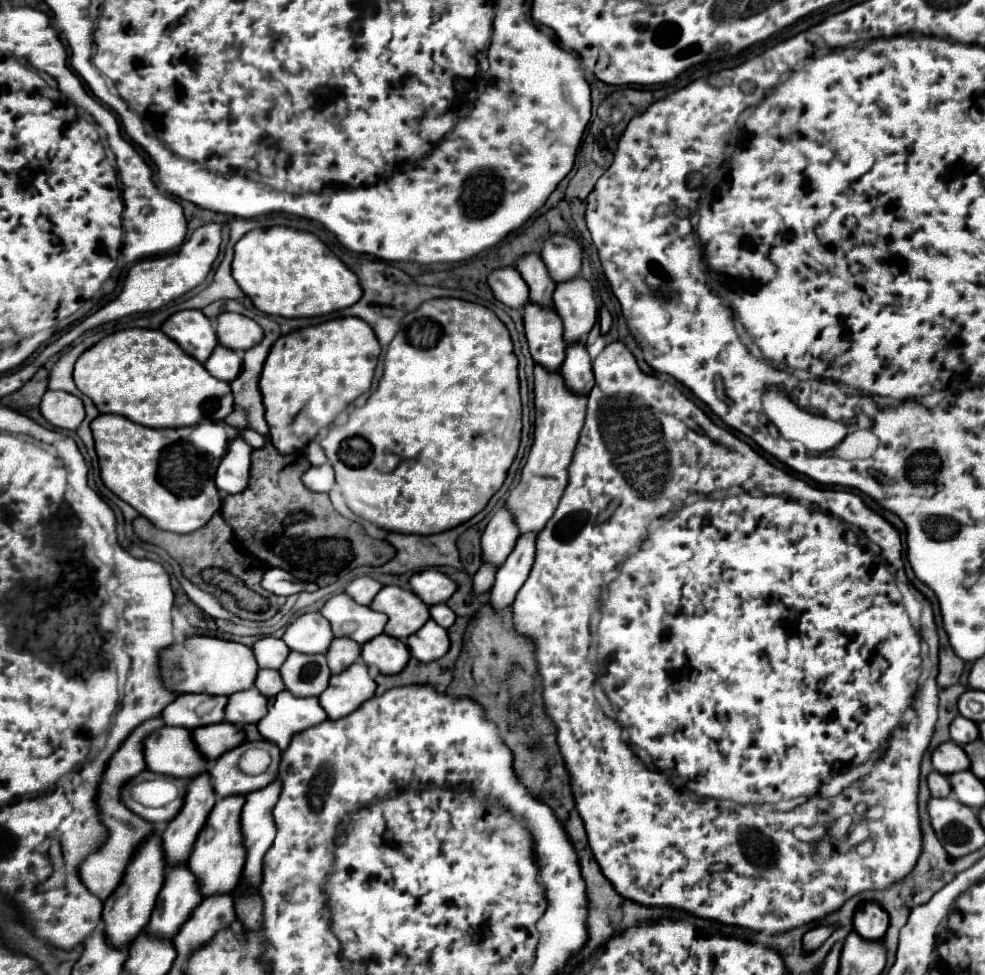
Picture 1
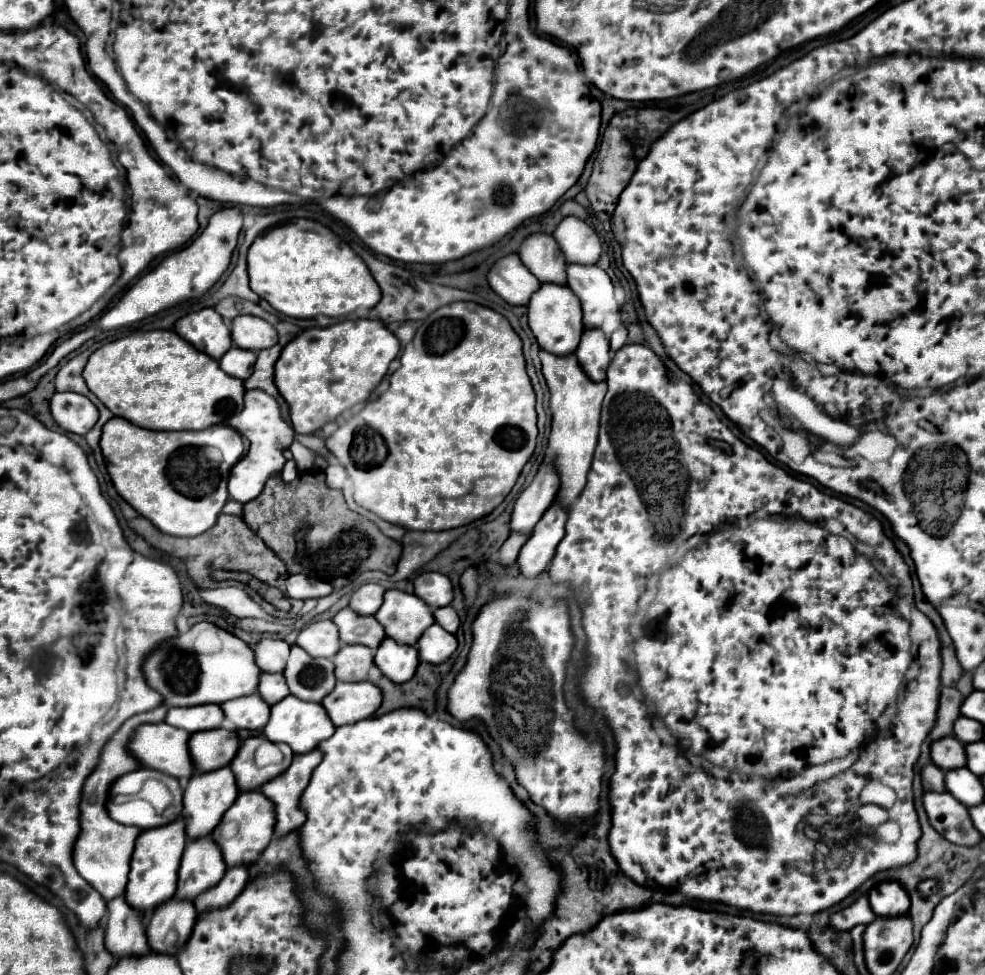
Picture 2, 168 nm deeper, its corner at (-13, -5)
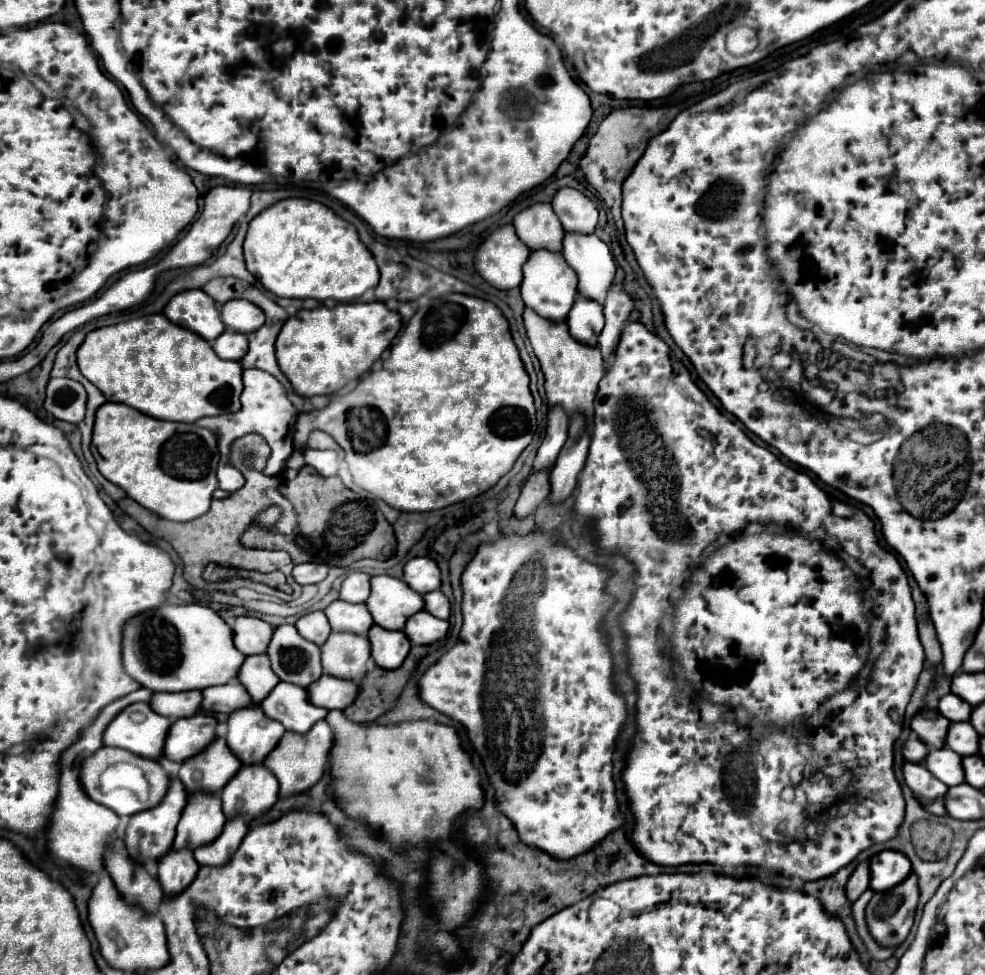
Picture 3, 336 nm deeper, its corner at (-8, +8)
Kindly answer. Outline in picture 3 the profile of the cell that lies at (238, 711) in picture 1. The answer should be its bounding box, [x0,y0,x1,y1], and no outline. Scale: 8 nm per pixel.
[200,680,250,714]

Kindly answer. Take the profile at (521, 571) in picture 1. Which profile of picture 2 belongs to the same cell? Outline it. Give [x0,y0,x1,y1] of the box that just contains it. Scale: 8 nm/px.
[517,505,567,579]

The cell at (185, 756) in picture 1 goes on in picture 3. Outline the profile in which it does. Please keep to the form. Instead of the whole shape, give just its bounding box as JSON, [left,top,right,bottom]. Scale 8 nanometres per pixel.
[104,704,172,758]

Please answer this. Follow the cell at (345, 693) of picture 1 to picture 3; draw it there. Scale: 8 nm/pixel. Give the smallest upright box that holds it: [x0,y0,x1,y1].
[306,676,358,710]

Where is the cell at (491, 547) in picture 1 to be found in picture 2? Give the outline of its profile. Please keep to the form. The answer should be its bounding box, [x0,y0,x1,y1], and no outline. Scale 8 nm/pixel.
[509,467,559,535]

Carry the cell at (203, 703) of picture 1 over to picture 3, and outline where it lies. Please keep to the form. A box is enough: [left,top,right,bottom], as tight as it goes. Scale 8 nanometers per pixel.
[150,690,202,720]

